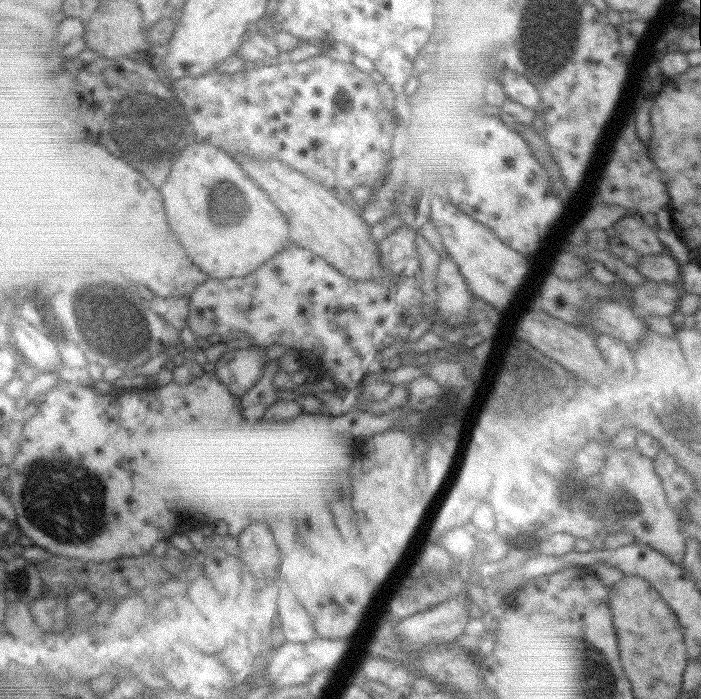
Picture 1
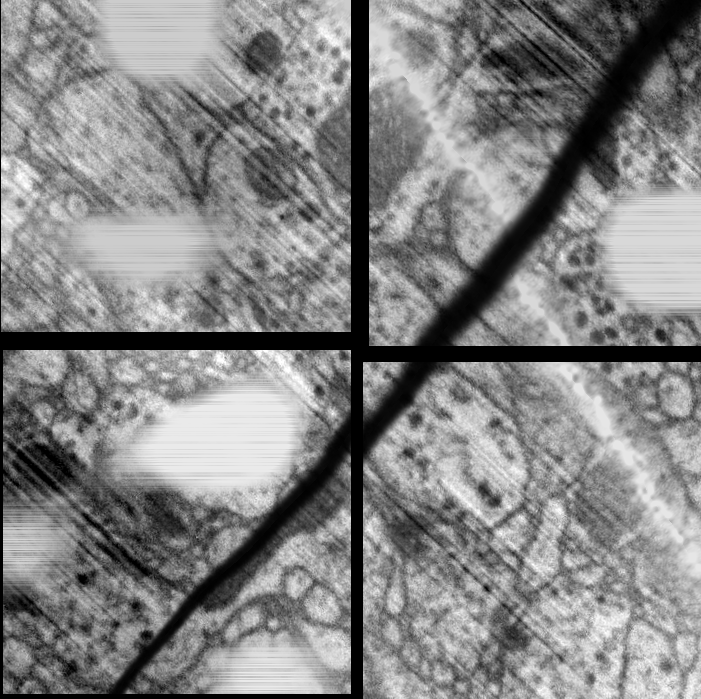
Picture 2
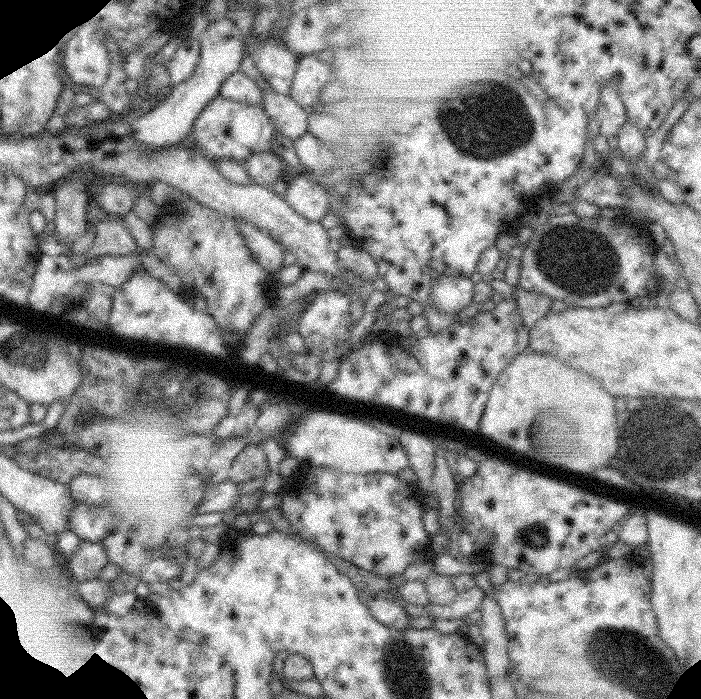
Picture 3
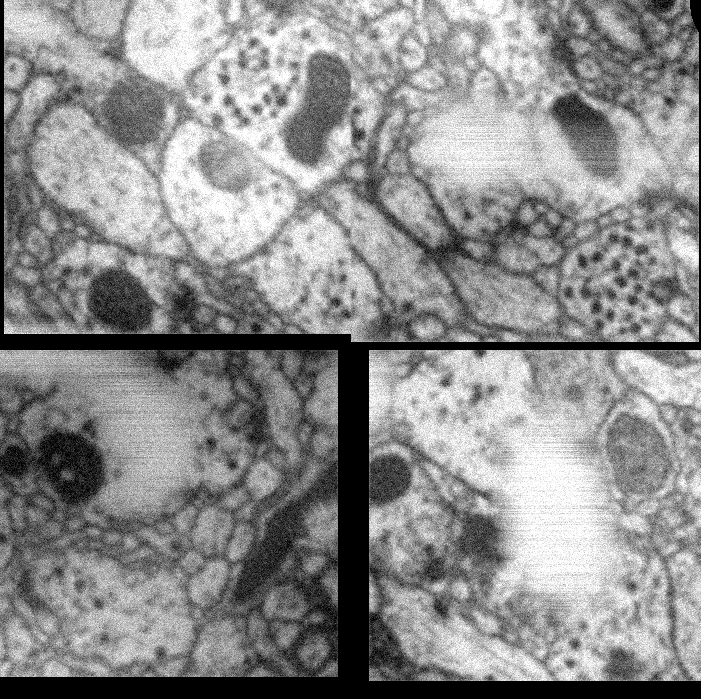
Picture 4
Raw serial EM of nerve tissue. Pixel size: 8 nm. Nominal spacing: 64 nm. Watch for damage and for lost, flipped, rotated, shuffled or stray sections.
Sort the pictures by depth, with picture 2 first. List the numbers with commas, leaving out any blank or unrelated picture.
2, 4, 3, 1

